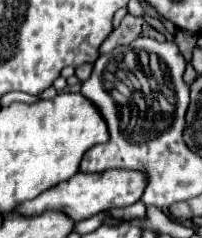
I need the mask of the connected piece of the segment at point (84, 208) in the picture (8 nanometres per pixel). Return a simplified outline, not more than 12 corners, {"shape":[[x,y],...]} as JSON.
{"shape":[[77,173],[17,211],[83,221],[141,199],[145,175]]}

